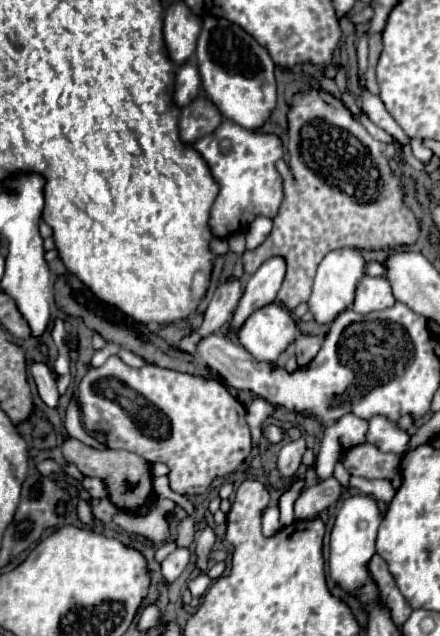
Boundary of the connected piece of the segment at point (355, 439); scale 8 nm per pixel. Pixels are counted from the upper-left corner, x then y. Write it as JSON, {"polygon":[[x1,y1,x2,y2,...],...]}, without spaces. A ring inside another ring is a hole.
{"polygon":[[353,413,343,415,335,423,329,423,323,433,321,449,317,453,315,471,319,479,327,479,333,475,335,463,343,461,345,453,361,443,365,443,369,423]]}

